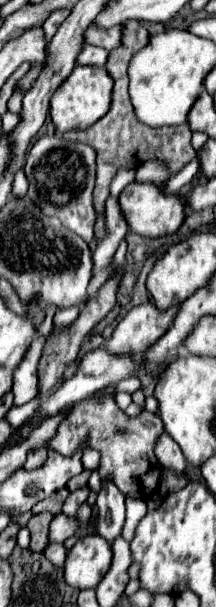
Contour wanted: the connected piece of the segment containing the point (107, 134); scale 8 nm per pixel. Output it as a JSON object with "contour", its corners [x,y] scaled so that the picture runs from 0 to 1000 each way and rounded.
{"contour":[[[602,33],[593,40],[574,40],[574,59],[565,59],[556,79],[509,86],[500,105],[491,105],[491,115],[509,119],[509,125],[528,125],[528,155],[519,155],[509,185],[472,198],[426,204],[407,214],[296,221],[296,227],[389,234],[444,247],[454,287],[444,287],[444,306],[435,306],[435,339],[454,349],[454,366],[444,366],[444,392],[454,395],[481,392],[472,349],[481,349],[481,336],[500,326],[500,306],[509,306],[519,293],[537,290],[546,277],[565,277],[574,270],[657,270],[685,264],[759,264],[787,270],[787,280],[806,287],[907,257],[907,247],[880,237],[889,217],[880,217],[870,204],[778,208],[778,211],[769,208],[759,211],[685,211],[685,208],[648,204],[648,198],[630,198],[630,188],[620,188],[620,178],[611,178],[611,168],[593,158],[593,105],[602,105],[620,86],[657,82],[685,72],[685,63],[694,63],[694,56],[667,43],[648,43],[648,36]]]}

